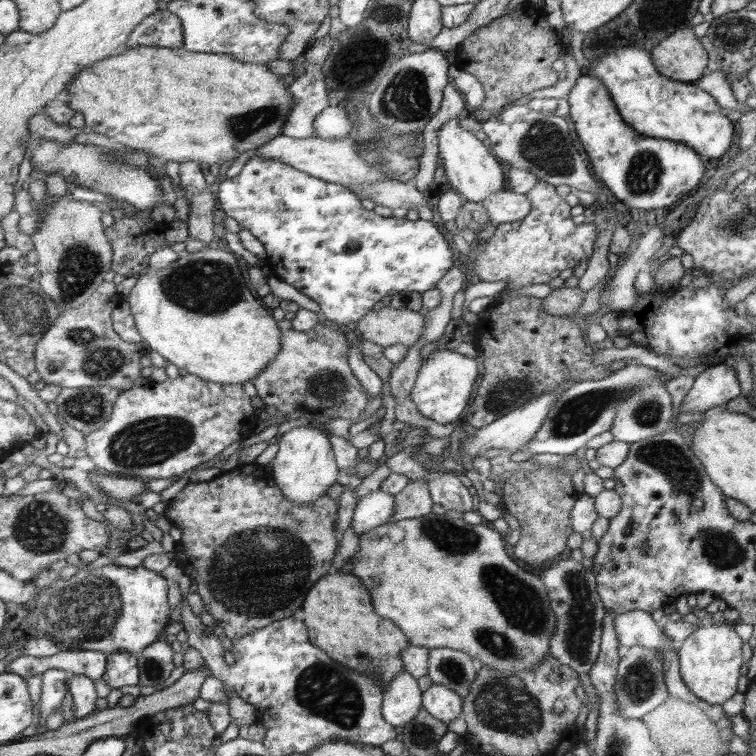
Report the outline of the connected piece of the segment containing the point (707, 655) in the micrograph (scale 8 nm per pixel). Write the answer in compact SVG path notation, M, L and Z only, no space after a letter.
M731 622L720 626L704 624L678 643L680 675L696 697L710 704L722 704L738 692L738 678L742 676L740 666L744 664L742 644L744 640L736 634Z

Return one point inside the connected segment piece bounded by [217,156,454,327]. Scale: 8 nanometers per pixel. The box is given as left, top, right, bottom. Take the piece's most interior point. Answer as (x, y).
(318, 238)

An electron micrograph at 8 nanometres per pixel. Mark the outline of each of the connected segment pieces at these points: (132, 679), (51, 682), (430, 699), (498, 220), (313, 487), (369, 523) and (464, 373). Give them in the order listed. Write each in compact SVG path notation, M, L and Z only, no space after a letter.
M128 653L107 654L106 670L102 678L111 688L138 685L138 657Z
M57 668L47 670L40 675L42 679L42 694L39 707L42 721L48 718L48 716L52 716L60 708L64 696L68 694L66 683L71 676L71 672Z
M432 683L422 693L422 707L436 719L448 724L450 720L458 718L462 712L462 698L454 690Z
M505 189L496 192L496 194L488 195L488 198L482 202L482 206L486 208L486 212L490 216L490 223L496 226L519 221L522 217L526 217L532 209L530 200L525 195Z
M296 426L284 433L278 440L278 453L271 461L274 483L294 504L312 504L322 499L324 492L336 482L338 466L334 462L332 443L328 431L314 426Z
M382 490L370 492L358 500L351 526L356 535L361 536L368 530L389 523L395 508L395 496L386 494Z
M436 349L427 359L423 359L416 381L411 390L411 399L420 414L438 424L456 422L462 410L470 406L475 386L480 378L480 362L458 354L458 350Z

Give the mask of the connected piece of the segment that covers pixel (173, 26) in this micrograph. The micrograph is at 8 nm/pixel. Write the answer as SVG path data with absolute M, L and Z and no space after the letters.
M166 9L146 16L134 28L122 49L138 46L157 48L183 48L183 27L180 18Z

